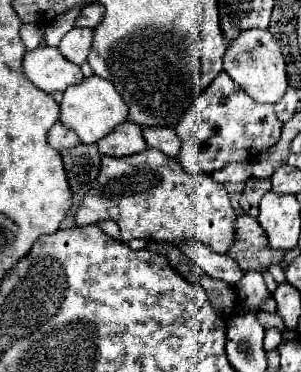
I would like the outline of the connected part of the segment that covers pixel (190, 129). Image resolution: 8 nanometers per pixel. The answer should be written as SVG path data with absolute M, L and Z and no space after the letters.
M224 72L212 80L212 86L200 94L194 106L182 116L176 124L176 134L182 140L182 148L178 154L180 166L190 172L216 172L230 162L244 162L260 152L266 152L280 140L282 122L274 114L272 104L258 104L232 78Z

